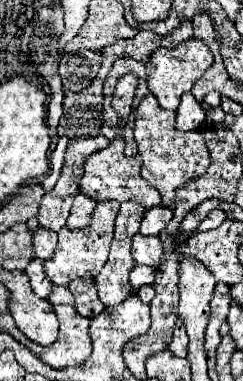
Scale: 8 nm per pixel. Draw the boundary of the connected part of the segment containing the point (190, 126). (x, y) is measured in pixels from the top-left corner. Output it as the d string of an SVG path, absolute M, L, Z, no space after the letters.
M186 92L182 96L180 108L176 114L178 114L176 128L180 128L180 130L198 130L200 124L204 122L204 108L200 106L200 102L196 102L192 92Z

